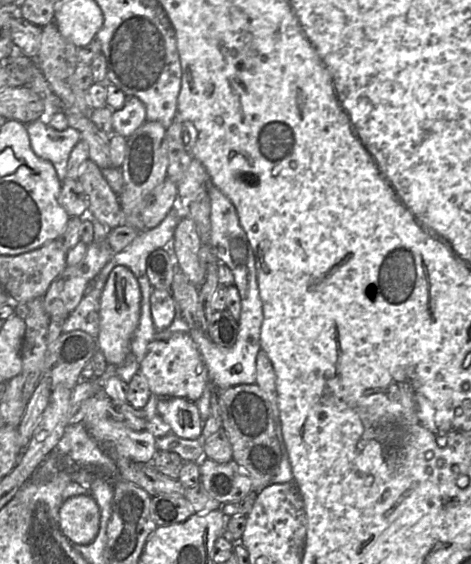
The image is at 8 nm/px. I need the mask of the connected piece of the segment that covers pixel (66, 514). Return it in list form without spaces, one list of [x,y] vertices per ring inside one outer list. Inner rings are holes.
[[[87,492],[63,501],[59,509],[59,527],[71,543],[91,543],[100,528],[100,509],[92,495]]]

